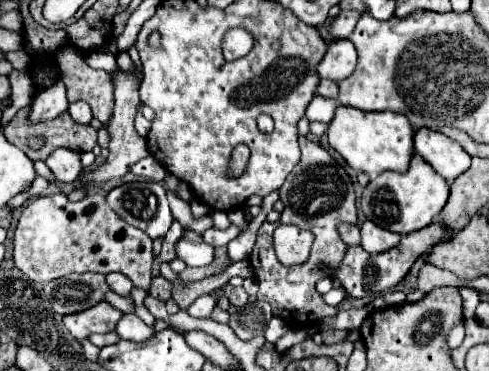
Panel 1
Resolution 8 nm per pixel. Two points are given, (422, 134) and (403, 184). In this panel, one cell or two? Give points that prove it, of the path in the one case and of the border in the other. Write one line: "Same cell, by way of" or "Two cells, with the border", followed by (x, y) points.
Two cells, with the border (415, 154), (423, 158), (424, 162), (429, 163), (435, 169), (436, 174), (439, 174), (440, 178), (445, 179), (450, 184)

